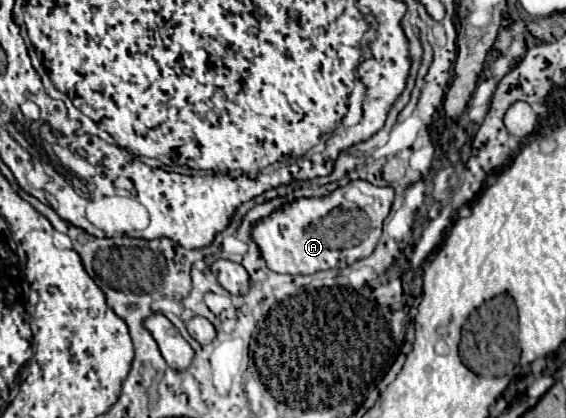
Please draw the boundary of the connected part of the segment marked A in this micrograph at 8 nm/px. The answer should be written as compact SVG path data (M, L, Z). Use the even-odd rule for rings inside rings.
M356 180L356 184L350 182L340 186L328 196L286 202L252 226L252 240L260 248L266 266L278 274L308 276L330 268L342 270L374 252L392 200L392 188L378 188L366 180ZM354 190L358 190L358 200L348 200Z

